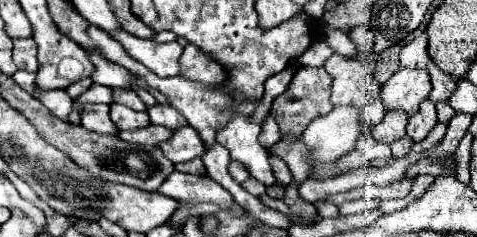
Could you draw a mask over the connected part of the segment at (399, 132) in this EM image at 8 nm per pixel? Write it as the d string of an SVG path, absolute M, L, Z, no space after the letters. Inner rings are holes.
M387 110L385 118L371 130L371 134L375 140L393 144L399 138L405 138L405 126L407 126L407 114L405 112Z

